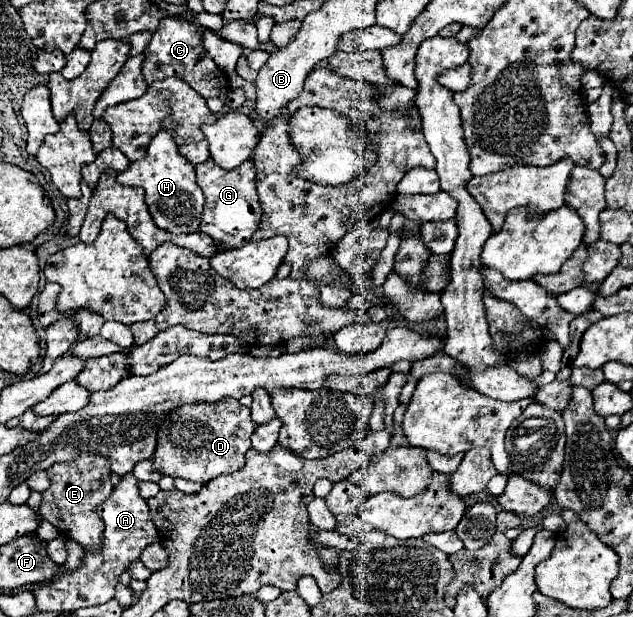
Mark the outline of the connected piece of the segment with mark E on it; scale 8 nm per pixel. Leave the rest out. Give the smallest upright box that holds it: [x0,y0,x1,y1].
[39,455,113,553]

